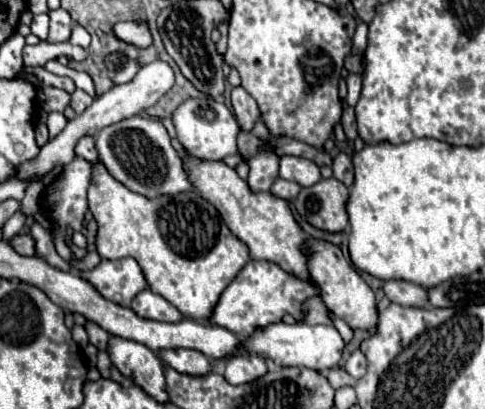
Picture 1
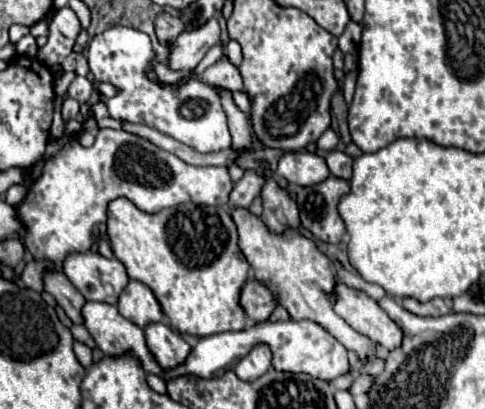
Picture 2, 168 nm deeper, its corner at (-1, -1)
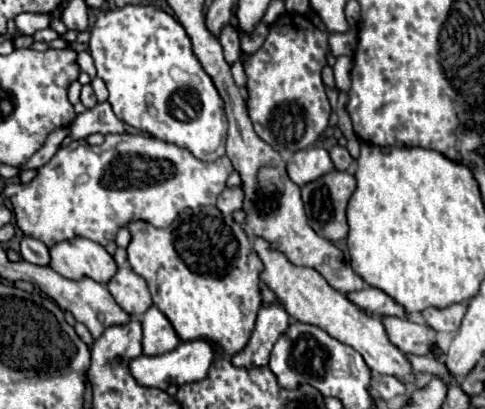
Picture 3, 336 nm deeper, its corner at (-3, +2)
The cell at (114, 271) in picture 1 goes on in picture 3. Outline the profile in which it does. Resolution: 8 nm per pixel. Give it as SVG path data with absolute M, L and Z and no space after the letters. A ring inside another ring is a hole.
M74 237L50 247L50 267L62 277L82 279L92 277L98 283L106 283L116 273L112 255L96 241Z

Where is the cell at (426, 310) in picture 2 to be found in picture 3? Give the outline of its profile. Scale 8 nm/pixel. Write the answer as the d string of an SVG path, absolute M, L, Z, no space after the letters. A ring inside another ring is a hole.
M456 303L450 305L446 309L426 309L422 313L422 317L426 319L426 323L440 333L454 333L460 327L460 321L464 319L466 313L466 305Z

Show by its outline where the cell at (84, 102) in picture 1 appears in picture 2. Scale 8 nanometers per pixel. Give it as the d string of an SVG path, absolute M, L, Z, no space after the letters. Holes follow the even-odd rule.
M64 98L64 104L62 104L62 118L64 118L64 120L76 118L78 112L80 112L80 102L74 100L74 98Z

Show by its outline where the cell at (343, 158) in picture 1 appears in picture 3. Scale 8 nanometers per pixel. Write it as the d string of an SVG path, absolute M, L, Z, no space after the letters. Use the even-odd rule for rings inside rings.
M334 145L334 147L330 149L330 157L332 157L334 167L336 167L336 169L340 169L340 171L346 171L346 169L350 167L350 163L354 161L354 159L350 157L348 149L346 149L346 147L342 147L342 145Z

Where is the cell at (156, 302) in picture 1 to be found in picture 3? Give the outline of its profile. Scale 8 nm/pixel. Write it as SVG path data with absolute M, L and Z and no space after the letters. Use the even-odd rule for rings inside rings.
M118 269L116 275L106 283L114 301L130 315L142 315L150 305L152 297L146 281L132 269Z

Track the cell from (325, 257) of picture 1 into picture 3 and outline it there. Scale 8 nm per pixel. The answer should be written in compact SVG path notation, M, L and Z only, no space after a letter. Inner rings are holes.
M384 317L384 327L390 341L412 355L430 355L436 347L436 331L426 323L414 323L402 317Z

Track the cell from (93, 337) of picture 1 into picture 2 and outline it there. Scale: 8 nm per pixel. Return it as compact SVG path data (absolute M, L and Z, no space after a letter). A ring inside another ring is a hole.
M48 272L44 276L44 288L56 298L56 302L64 308L74 324L82 324L82 304L86 304L86 298L70 284L64 274Z

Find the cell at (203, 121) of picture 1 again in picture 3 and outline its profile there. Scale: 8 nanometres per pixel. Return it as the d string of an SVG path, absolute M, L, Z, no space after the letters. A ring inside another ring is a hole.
M124 5L96 13L90 55L108 87L108 103L126 125L188 149L200 161L224 155L228 121L224 101L192 53L184 27L156 5Z

